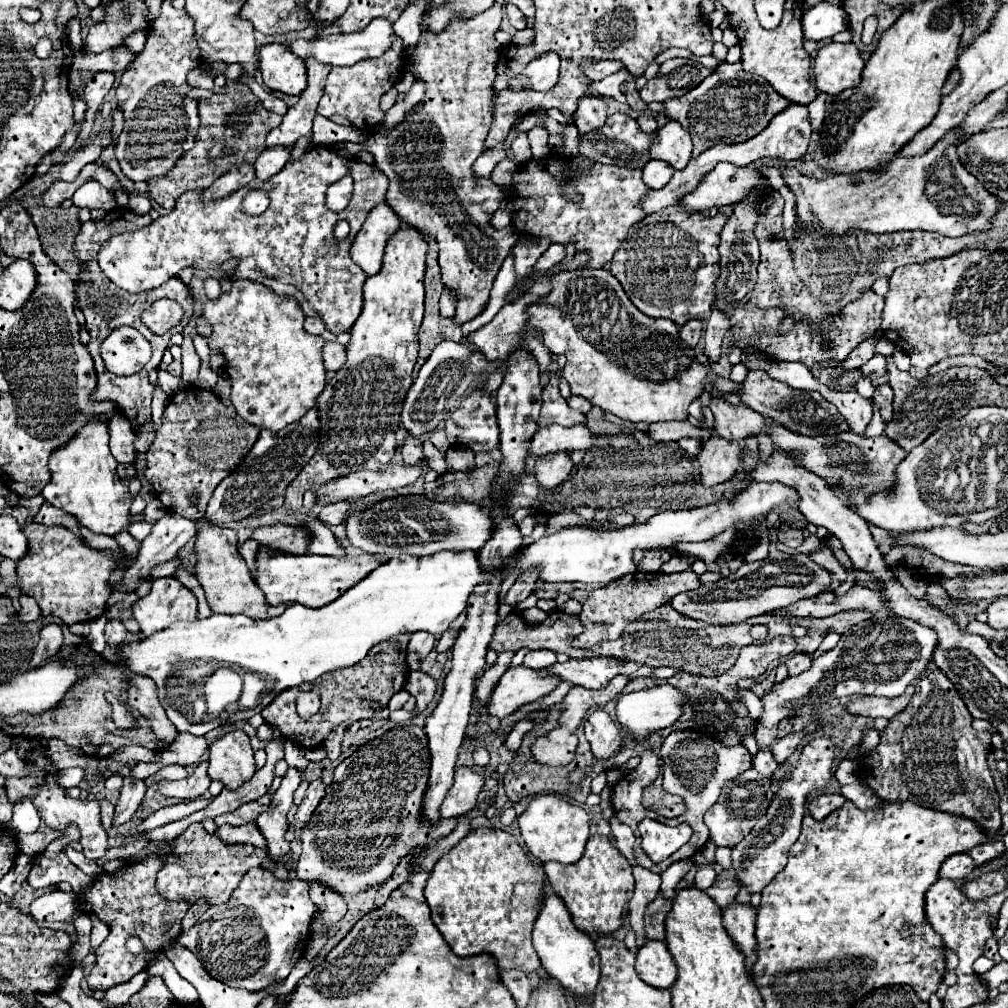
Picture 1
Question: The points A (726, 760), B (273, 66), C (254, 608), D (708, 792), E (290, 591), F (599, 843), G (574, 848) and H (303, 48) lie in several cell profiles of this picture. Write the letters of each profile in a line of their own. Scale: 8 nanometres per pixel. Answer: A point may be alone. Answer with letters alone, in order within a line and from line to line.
A D
B
C
E
F
G
H

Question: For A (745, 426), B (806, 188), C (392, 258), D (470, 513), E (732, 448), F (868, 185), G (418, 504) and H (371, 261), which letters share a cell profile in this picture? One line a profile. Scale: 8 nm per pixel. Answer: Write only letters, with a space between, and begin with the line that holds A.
A
B F
C
D G
E
H

